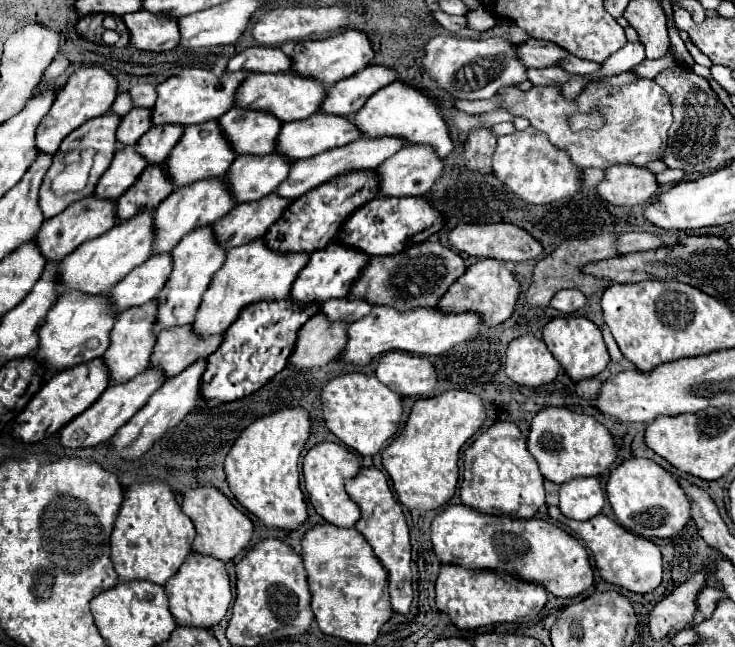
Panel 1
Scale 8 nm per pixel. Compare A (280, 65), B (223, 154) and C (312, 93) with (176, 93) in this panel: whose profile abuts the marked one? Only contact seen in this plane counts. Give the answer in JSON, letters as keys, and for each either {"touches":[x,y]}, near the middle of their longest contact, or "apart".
{"A":{"touches":[236,71]},"B":{"touches":[200,122]},"C":{"touches":[236,88]}}

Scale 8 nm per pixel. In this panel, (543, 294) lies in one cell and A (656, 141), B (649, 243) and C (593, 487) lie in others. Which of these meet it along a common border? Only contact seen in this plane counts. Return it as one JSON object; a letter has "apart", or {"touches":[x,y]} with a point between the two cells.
{"A":"apart","B":{"touches":[615,244]},"C":"apart"}

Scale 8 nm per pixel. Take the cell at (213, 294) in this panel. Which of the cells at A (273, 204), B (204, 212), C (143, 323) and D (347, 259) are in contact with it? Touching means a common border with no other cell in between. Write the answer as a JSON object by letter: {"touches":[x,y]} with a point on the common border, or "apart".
{"A":{"touches":[244,244]},"B":"apart","C":"apart","D":{"touches":[297,276]}}

